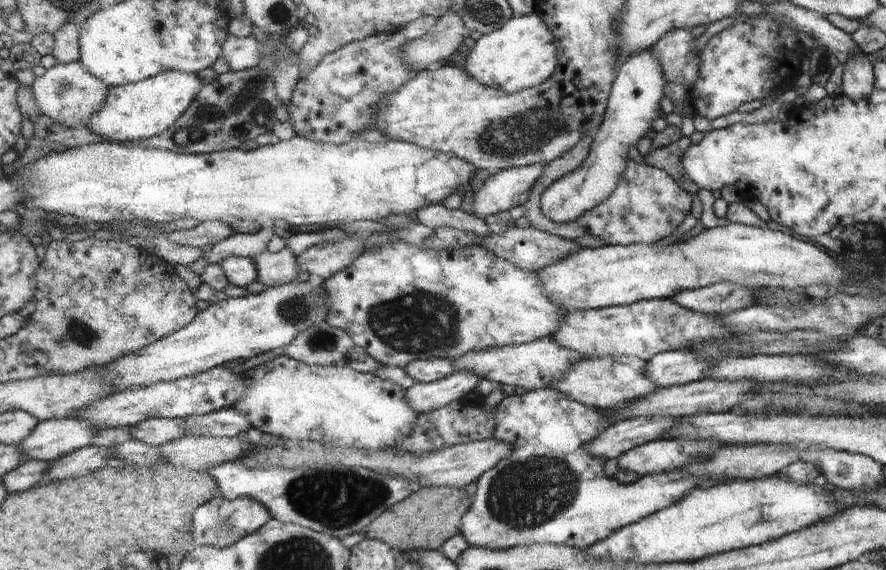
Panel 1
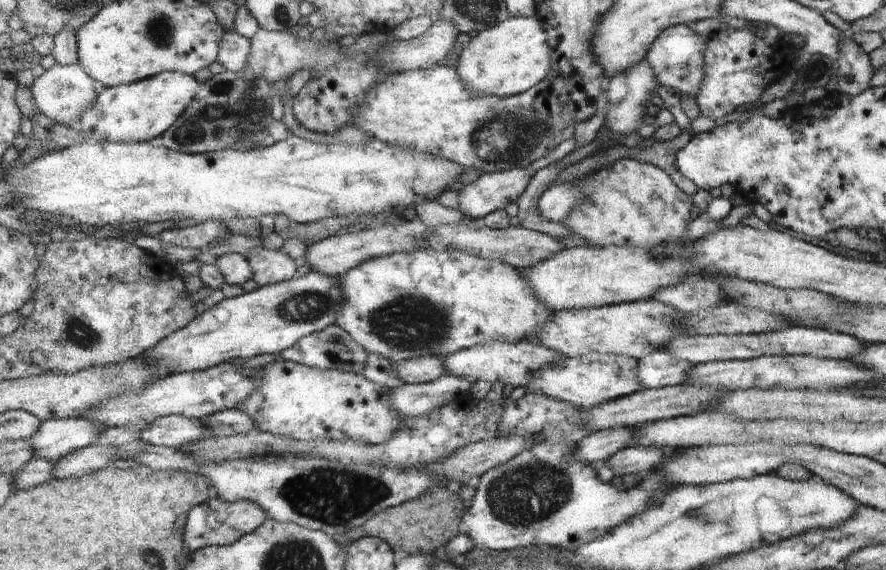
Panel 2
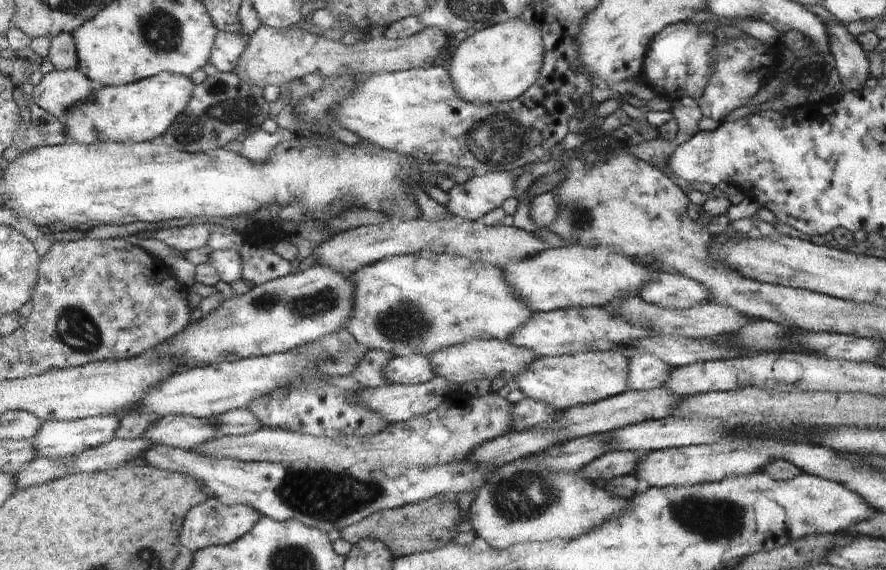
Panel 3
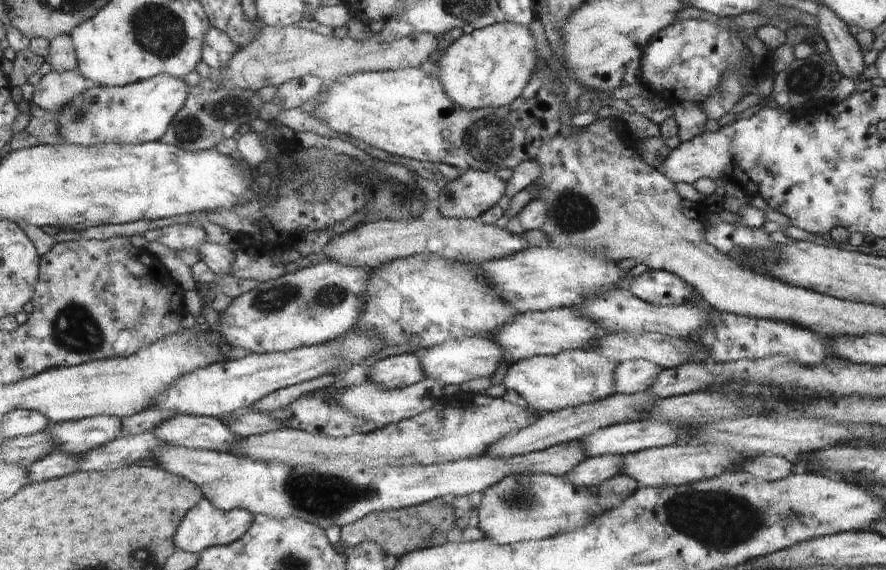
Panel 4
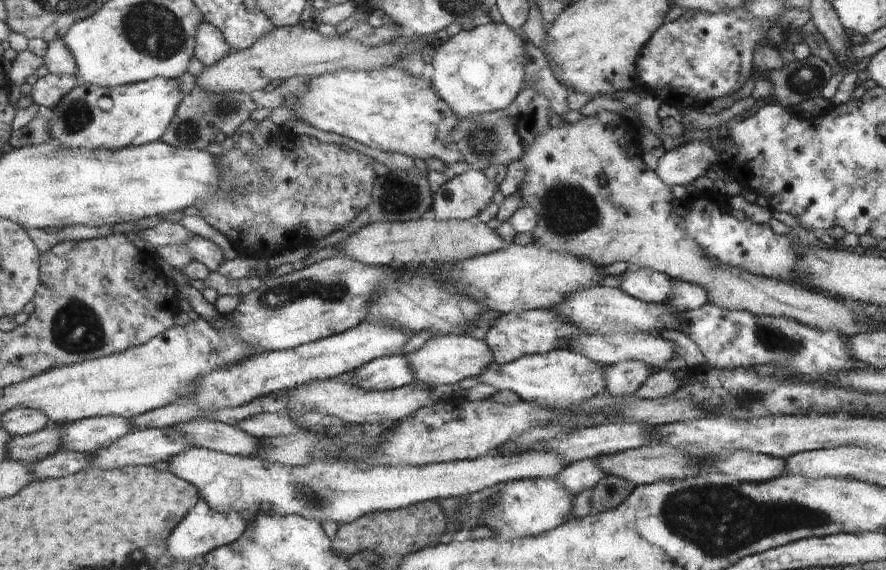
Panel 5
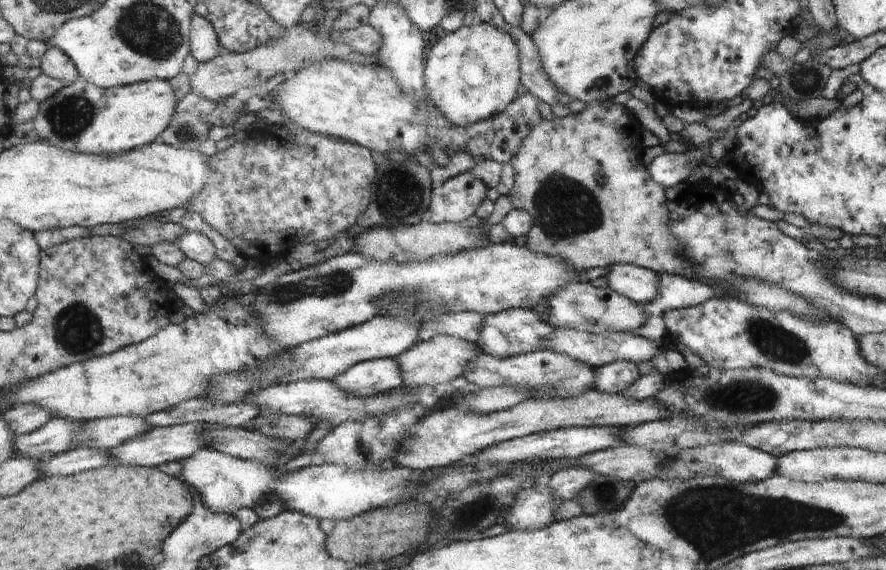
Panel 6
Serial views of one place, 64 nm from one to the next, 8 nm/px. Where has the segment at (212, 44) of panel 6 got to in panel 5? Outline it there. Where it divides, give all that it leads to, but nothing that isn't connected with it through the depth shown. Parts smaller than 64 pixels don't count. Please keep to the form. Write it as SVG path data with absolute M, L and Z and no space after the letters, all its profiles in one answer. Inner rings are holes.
M208 21L200 26L196 40L196 55L206 67L222 63L232 53L232 46L228 44L224 32Z

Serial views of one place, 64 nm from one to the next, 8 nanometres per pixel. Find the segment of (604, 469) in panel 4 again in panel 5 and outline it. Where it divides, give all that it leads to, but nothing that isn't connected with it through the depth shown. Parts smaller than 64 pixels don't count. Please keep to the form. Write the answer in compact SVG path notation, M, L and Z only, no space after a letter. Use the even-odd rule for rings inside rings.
M584 459L569 462L567 470L555 476L556 480L578 495L588 488L594 488L606 476L606 470L598 464L598 459Z

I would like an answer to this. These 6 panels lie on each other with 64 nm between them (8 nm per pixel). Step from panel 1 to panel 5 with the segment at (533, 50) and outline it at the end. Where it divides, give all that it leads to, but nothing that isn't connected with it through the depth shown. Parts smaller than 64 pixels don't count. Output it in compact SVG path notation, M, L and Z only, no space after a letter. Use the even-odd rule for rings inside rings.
M503 21L477 24L468 31L461 29L435 50L431 63L434 70L428 76L430 84L451 105L456 116L479 117L486 112L502 110L518 98L524 86L526 42L528 39L521 29L511 28Z

